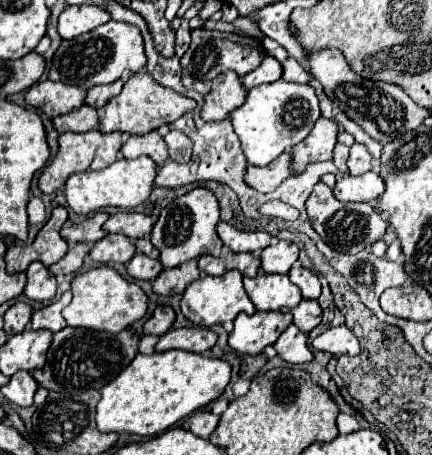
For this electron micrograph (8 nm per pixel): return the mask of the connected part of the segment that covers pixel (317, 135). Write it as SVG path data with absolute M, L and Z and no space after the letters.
M321 117L315 123L315 129L311 129L309 137L291 149L291 173L299 175L305 171L309 163L333 159L333 147L337 143L337 133L339 133L337 123Z

